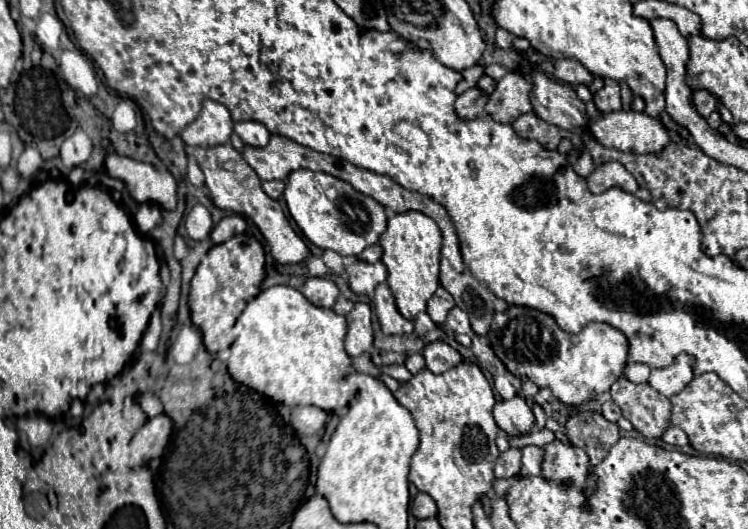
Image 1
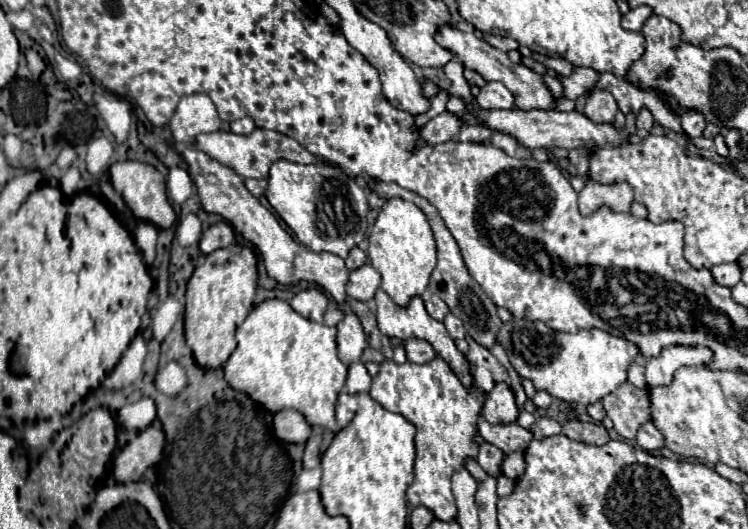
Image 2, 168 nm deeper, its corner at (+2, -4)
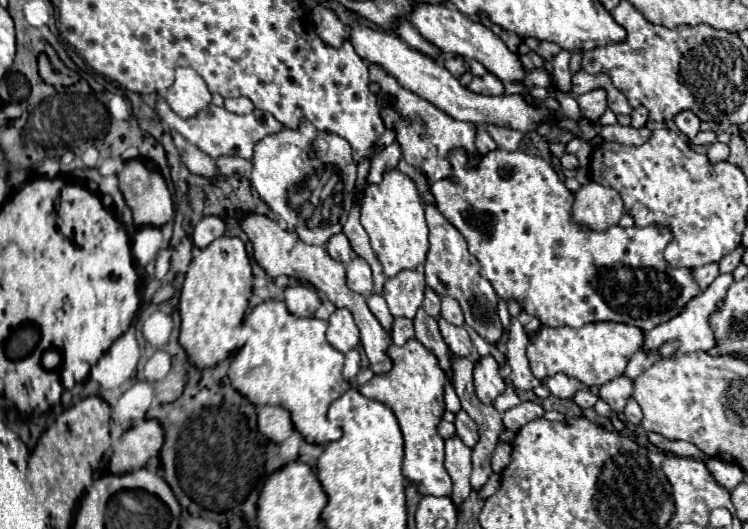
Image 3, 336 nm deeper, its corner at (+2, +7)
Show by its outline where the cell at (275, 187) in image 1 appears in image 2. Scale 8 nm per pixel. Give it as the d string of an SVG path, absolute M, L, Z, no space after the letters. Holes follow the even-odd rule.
M244 179L244 185L246 189L254 195L254 197L262 197L266 187L268 187L268 181L266 179Z

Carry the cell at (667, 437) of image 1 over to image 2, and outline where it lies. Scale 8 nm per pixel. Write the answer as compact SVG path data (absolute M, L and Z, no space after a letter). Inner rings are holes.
M652 421L644 423L644 425L638 429L636 443L638 443L642 449L646 449L646 451L656 451L656 449L666 447L664 435L660 435L660 429L658 429Z

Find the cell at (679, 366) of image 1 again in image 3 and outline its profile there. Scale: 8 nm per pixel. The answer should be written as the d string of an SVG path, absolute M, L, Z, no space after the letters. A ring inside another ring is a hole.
M720 274L700 296L694 296L686 306L684 312L680 312L680 316L674 316L672 320L658 324L656 328L646 332L646 340L644 340L644 350L658 350L664 342L668 340L680 340L680 348L674 356L682 356L688 352L698 352L698 350L710 350L716 344L716 338L712 334L712 328L708 324L708 316L712 314L712 310L718 306L718 302L726 296L728 286L732 284L732 274Z

